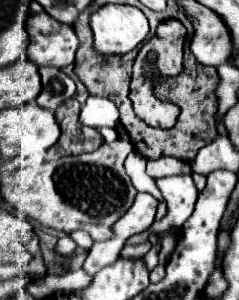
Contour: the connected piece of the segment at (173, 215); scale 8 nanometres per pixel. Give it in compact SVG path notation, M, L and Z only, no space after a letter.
M173 175L155 179L155 185L159 187L161 195L167 201L167 215L151 225L155 233L171 229L171 227L181 227L193 213L195 201L197 201L197 187L193 183L191 175Z

